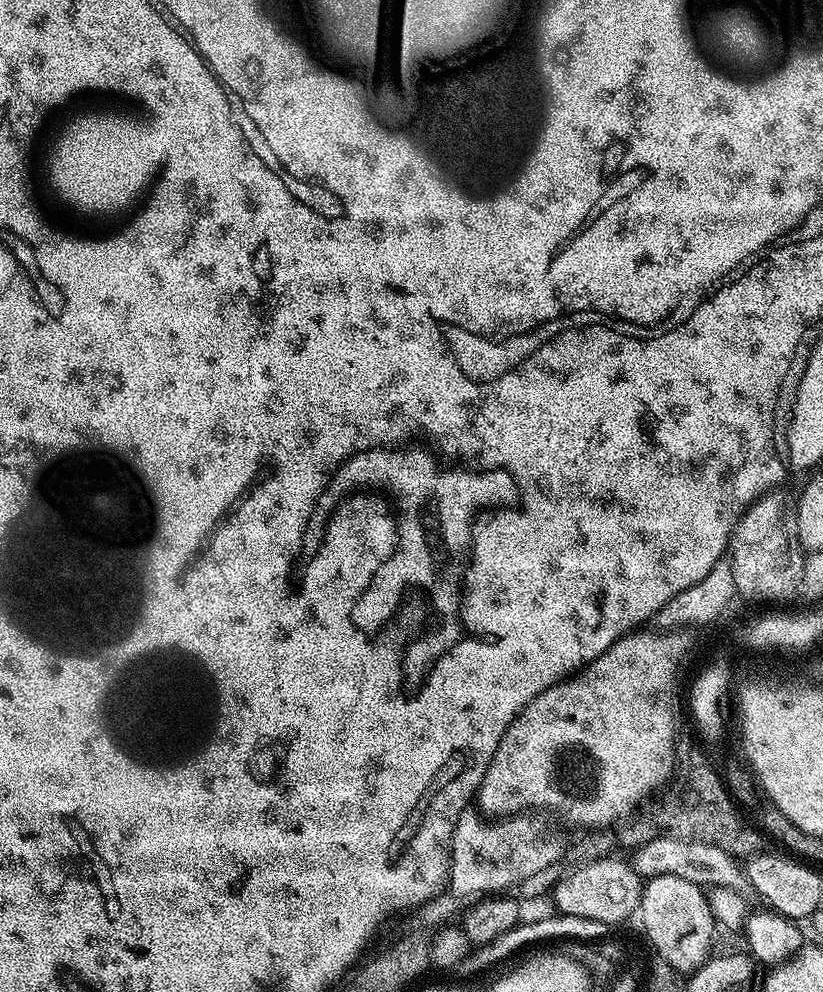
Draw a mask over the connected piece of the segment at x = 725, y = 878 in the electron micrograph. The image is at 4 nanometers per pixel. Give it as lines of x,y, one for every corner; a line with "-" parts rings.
654,838
654,842
646,842
631,853
630,865
642,878
674,874
678,878
686,878
686,882
699,884
707,890
714,886
730,886
743,889
746,881
741,863
737,857
726,854
726,850
718,850
718,846
706,846
706,842
682,842
678,838

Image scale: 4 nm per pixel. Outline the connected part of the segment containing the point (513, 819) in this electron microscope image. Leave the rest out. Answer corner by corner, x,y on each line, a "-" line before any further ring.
475,807
465,808
456,823
448,855
446,884
450,892
457,898
500,894
515,889
530,874
561,859
565,837
560,837
559,830
547,818
544,814
504,814
493,818

